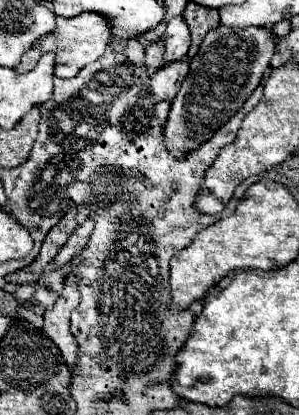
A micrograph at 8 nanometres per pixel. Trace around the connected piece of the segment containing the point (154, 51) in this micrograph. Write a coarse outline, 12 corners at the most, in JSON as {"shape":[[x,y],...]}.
{"shape":[[162,37],[146,47],[146,67],[152,75],[162,63]]}

